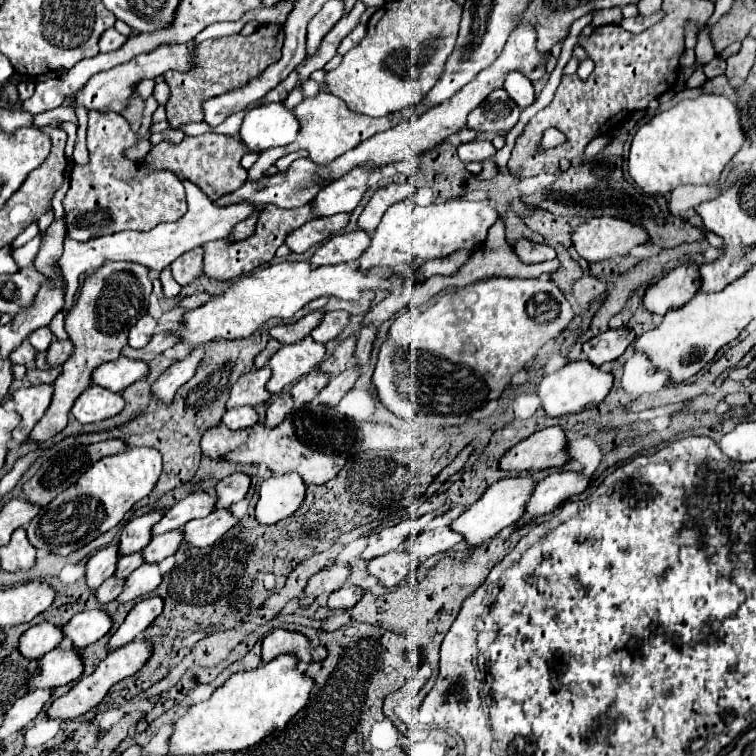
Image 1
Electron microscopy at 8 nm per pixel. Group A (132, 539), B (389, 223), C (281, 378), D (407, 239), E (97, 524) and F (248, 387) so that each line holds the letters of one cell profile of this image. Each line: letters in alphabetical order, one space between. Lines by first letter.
A
B D
C
E
F

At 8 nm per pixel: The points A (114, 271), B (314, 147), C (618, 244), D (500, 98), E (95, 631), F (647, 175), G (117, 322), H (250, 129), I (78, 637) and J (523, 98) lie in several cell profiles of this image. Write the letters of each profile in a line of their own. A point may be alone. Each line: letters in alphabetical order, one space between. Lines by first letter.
A G
B
C
D
E I
F
H
J

